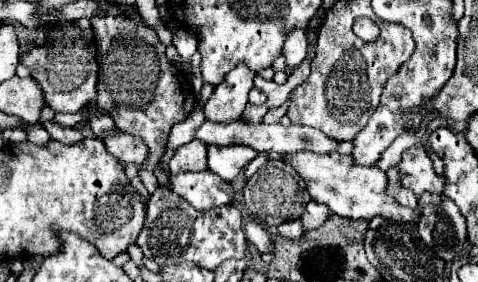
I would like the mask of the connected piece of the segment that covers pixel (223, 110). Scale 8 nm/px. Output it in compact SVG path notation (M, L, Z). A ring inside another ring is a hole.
M236 65L220 85L214 87L210 101L204 107L206 119L212 123L238 121L248 105L248 93L254 87L254 73L246 65Z

